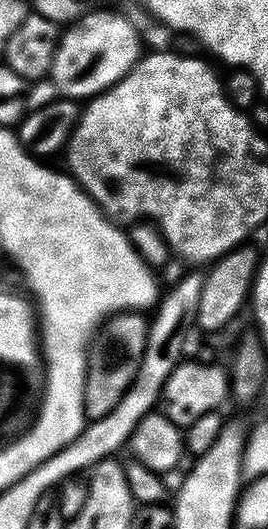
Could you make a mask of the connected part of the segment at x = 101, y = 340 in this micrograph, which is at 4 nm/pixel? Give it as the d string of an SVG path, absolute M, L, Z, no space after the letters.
M119 311L112 315L108 323L106 320L98 328L85 355L87 380L83 386L83 413L88 420L105 417L109 409L113 409L113 405L121 401L121 397L130 389L131 383L137 377L137 369L145 353L148 316L137 311Z

